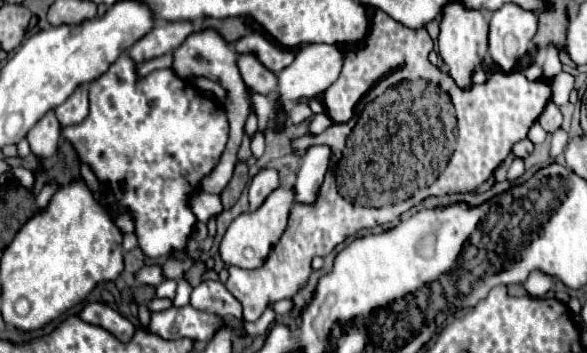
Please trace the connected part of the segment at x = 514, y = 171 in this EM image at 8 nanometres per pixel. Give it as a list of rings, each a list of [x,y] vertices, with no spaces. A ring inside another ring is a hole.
[[[515,158],[508,169],[507,179],[511,183],[516,183],[525,171],[524,160],[521,158]]]

